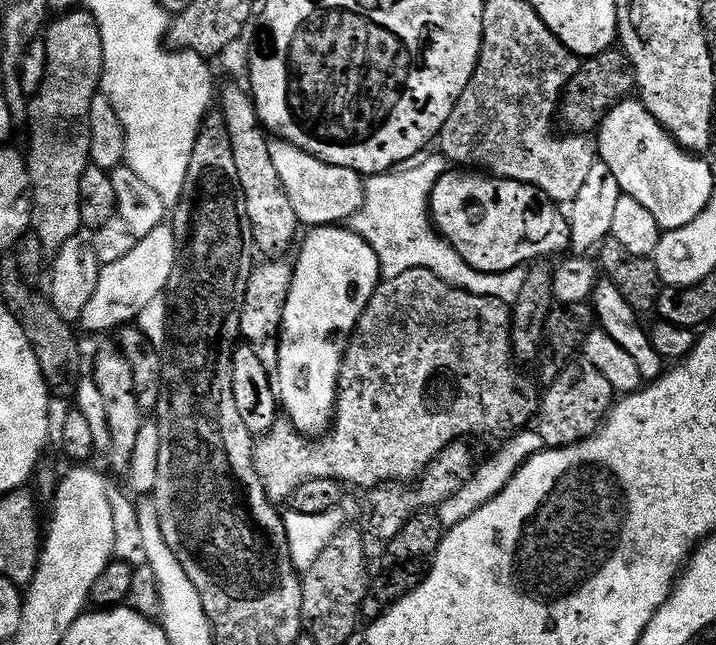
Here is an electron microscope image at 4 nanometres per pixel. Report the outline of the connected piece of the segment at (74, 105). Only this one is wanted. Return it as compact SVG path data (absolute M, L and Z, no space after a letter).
M69 10L59 18L56 18L56 21L54 20L47 25L46 35L43 37L44 45L48 48L48 53L46 54L46 74L44 75L42 86L37 90L36 95L31 97L28 106L28 123L26 125L26 131L28 131L28 152L26 151L26 159L28 162L28 182L32 198L31 231L39 238L43 251L48 254L56 253L62 246L66 246L66 242L77 239L79 232L76 231L81 231L82 228L80 223L80 187L82 186L82 174L90 166L92 158L92 151L90 150L90 110L92 109L94 98L101 91L104 79L104 51L102 50L100 27L94 22L92 16L86 10Z

